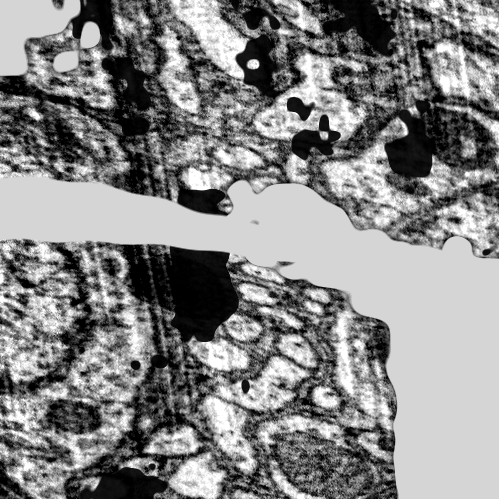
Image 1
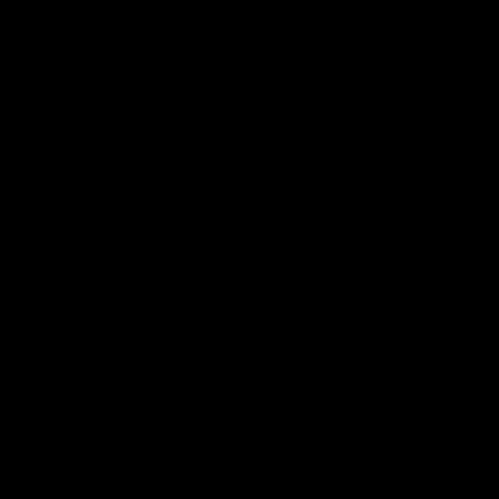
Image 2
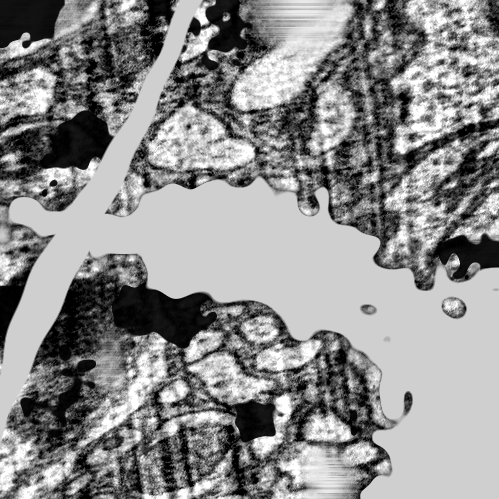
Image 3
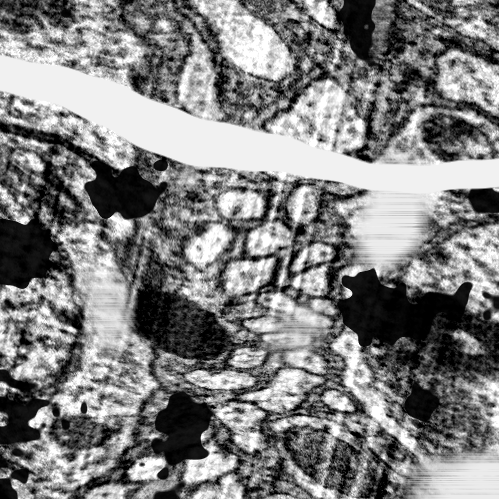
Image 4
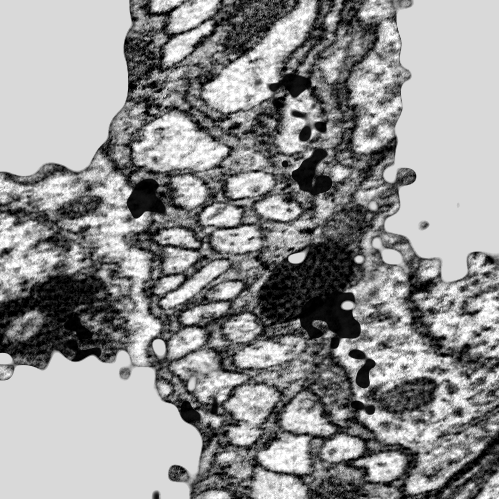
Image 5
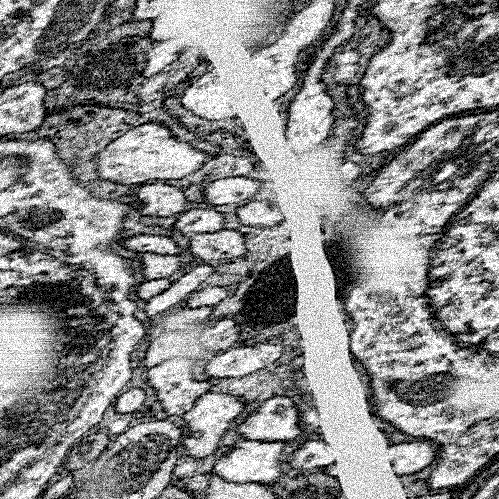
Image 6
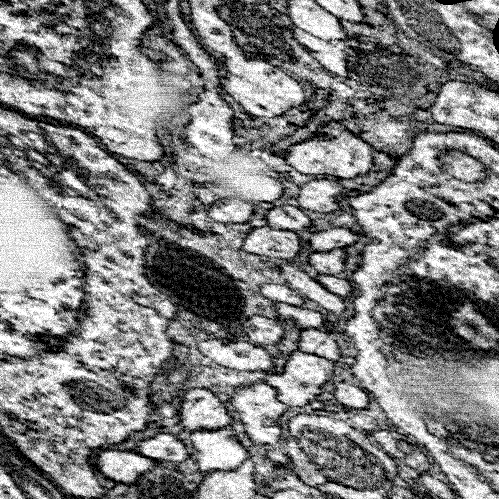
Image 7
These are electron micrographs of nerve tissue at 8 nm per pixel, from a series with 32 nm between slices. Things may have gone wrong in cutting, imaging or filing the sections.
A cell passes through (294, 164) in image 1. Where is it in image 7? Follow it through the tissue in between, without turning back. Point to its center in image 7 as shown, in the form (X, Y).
(322, 195)

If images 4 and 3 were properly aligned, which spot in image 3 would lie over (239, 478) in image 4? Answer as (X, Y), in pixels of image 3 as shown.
(272, 478)

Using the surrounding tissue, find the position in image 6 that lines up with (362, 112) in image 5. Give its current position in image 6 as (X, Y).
(382, 106)

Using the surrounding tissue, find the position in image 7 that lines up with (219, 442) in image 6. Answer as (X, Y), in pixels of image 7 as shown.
(241, 431)

